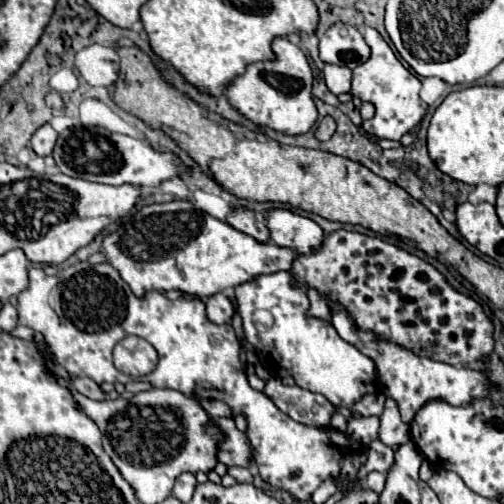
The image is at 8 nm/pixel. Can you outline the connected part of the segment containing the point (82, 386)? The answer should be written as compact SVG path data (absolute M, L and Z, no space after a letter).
M71 376L71 386L73 390L77 390L79 394L91 398L91 400L105 400L107 394L101 390L101 386L95 380L89 380L87 376Z

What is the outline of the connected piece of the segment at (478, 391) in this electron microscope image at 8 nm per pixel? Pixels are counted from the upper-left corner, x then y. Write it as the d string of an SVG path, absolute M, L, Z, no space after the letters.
M333 300L329 302L329 310L331 310L331 322L333 322L335 330L339 332L339 336L343 340L349 340L349 344L353 344L359 352L363 352L377 364L379 382L385 386L383 388L385 394L391 396L393 400L397 400L403 422L409 424L413 420L415 412L429 400L445 400L453 406L465 406L475 398L483 398L483 396L491 394L491 388L487 386L483 372L469 370L469 368L455 368L451 364L441 364L437 360L417 356L387 338L379 338L375 332L367 332L367 330L359 328L355 324L353 316L341 304L337 304Z

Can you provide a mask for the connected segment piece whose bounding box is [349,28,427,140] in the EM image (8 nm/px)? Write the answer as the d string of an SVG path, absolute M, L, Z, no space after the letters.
M365 30L365 42L371 46L371 58L353 70L353 82L349 90L353 98L373 102L375 106L375 116L371 120L363 120L361 126L365 132L371 132L379 138L401 140L401 136L407 134L427 110L427 104L419 98L421 82L417 80L417 76L403 68L403 64L395 58L393 50L387 46L377 30Z

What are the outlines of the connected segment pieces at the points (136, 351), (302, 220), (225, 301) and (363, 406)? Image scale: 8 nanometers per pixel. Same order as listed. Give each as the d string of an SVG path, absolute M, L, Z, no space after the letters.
M127 336L117 342L113 350L113 364L125 374L145 376L155 368L157 352L147 340L139 336Z
M271 210L267 224L269 224L271 240L277 246L291 248L295 254L313 254L313 252L317 252L321 248L321 244L325 240L325 232L313 220L309 220L305 216L299 216L295 212L289 212L289 210Z
M223 292L209 296L205 300L205 306L207 306L207 318L215 324L229 324L235 316L233 300Z
M377 394L377 396L365 396L365 400L359 400L353 406L353 414L355 416L379 416L383 412L383 404L385 404L385 394Z

